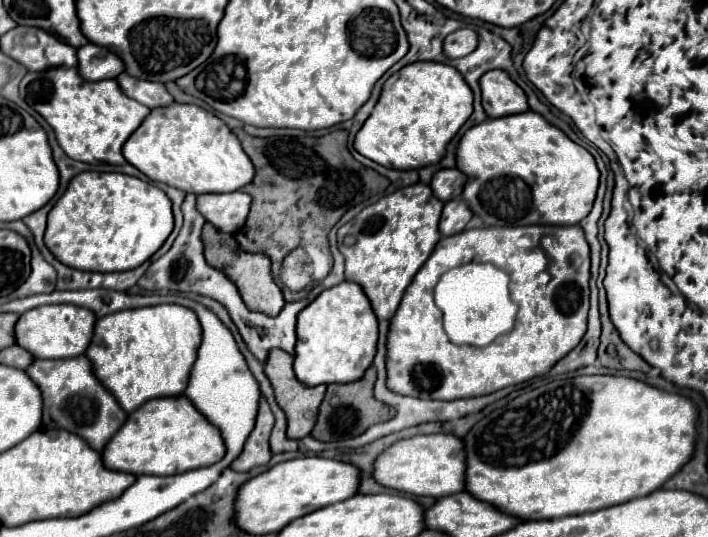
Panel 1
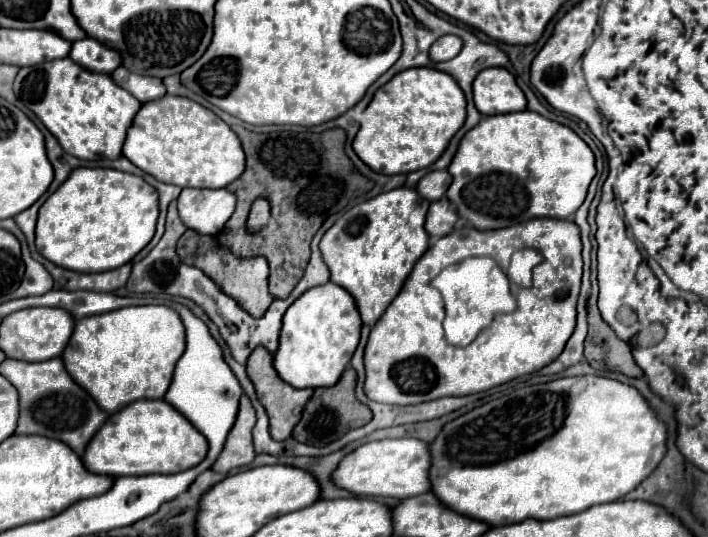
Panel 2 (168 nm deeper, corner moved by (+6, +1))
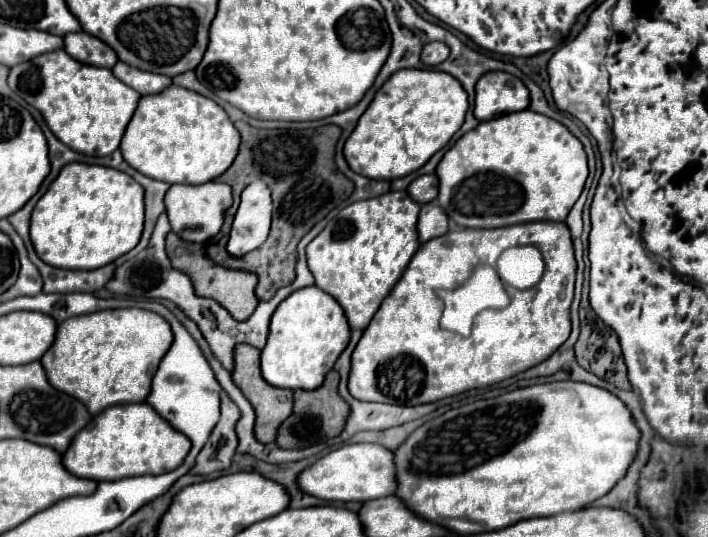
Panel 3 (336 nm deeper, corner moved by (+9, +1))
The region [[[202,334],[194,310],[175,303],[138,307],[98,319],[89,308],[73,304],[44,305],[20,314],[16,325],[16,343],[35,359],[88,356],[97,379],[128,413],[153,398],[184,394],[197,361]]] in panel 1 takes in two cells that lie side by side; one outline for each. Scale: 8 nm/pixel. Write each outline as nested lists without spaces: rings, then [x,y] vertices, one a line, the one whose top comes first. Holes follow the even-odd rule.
[[[159,304],[114,312],[98,318],[91,345],[84,356],[93,364],[93,372],[105,388],[115,395],[121,408],[131,413],[153,400],[153,398],[173,397],[184,394],[189,385],[189,375],[197,361],[197,351],[201,347],[203,330],[194,310],[179,304]]]
[[[73,304],[44,305],[20,314],[16,343],[35,359],[64,359],[85,355],[93,339],[97,316],[89,308]]]

